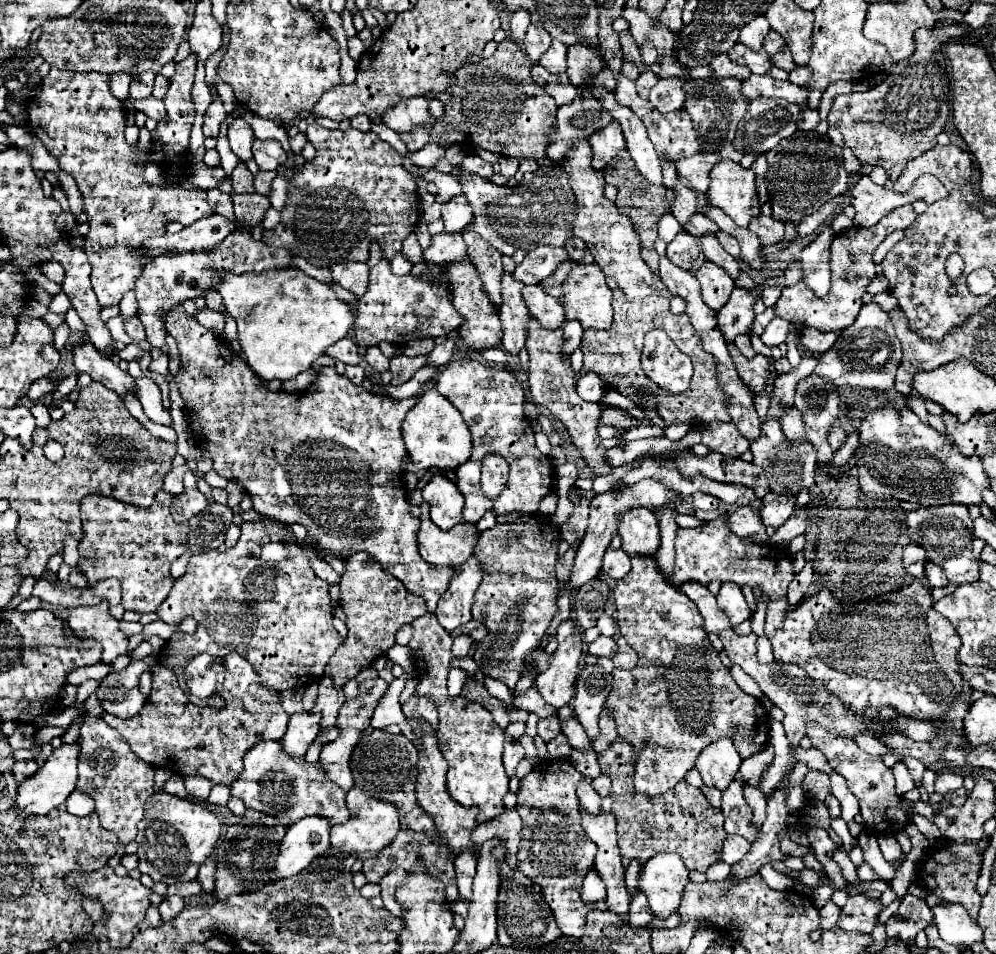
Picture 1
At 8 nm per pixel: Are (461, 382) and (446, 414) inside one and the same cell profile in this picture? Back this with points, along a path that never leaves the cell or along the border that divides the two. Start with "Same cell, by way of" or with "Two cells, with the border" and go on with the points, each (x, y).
Two cells, with the border (434, 383), (437, 391), (447, 401), (450, 401), (463, 416), (472, 435), (471, 456), (468, 461), (457, 467), (455, 472)

